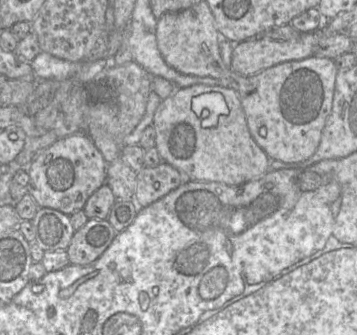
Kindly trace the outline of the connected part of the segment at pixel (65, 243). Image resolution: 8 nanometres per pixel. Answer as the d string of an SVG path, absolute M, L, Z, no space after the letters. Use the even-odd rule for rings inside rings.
M39 208L31 222L35 241L44 251L67 250L76 232L70 215L53 208Z

